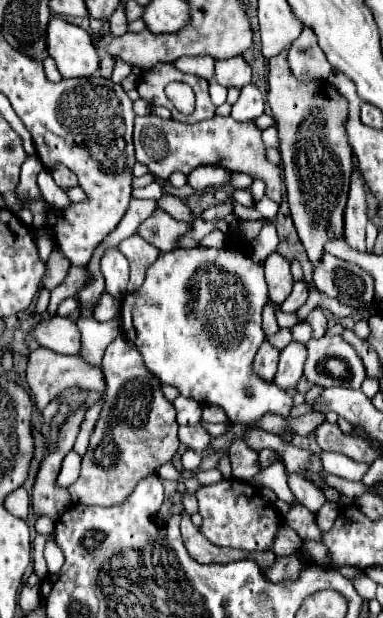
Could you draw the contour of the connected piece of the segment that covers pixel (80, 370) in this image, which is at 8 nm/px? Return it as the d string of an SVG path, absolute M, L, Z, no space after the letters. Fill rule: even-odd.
M43 347L31 351L27 357L27 383L31 387L37 409L45 409L47 403L53 401L63 389L73 387L73 385L79 385L85 389L97 389L97 391L103 391L103 387L105 387L103 373L99 367L89 367L77 355L59 355L49 349L43 349Z

